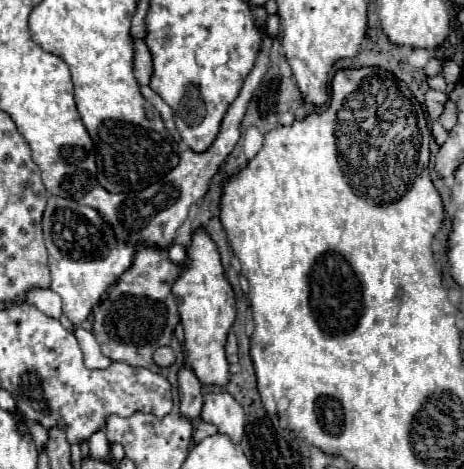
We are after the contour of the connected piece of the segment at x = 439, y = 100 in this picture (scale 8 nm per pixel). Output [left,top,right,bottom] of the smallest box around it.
[425,90,447,120]

